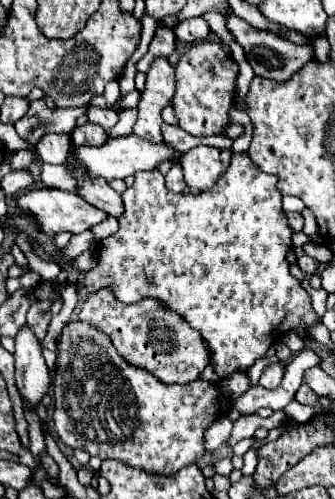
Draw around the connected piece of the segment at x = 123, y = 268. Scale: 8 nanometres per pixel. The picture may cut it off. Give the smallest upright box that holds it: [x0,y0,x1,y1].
[85,154,317,378]

